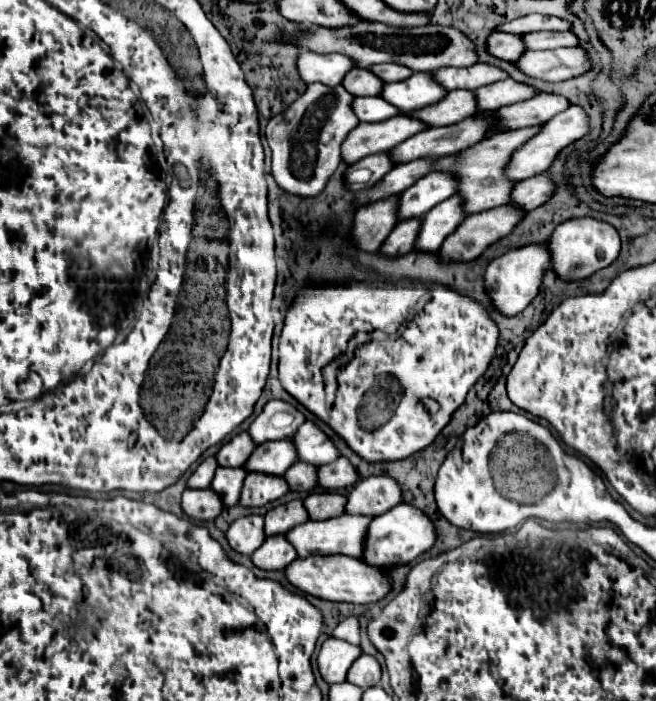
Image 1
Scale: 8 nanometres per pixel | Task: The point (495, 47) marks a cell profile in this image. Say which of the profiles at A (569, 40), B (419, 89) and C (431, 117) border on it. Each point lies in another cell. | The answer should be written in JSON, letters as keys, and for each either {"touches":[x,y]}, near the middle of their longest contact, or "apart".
{"A":{"touches":[522,43]},"B":"apart","C":"apart"}

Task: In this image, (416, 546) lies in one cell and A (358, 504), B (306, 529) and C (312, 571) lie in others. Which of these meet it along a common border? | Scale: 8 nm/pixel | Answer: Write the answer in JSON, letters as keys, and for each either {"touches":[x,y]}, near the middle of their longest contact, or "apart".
{"A":{"touches":[387,510]},"B":{"touches":[364,537]},"C":{"touches":[372,565]}}

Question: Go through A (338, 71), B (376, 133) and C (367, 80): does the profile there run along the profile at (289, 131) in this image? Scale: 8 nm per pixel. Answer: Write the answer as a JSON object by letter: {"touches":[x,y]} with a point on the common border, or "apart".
{"A":{"touches":[324,84]},"B":{"touches":[344,139]},"C":{"touches":[347,90]}}

